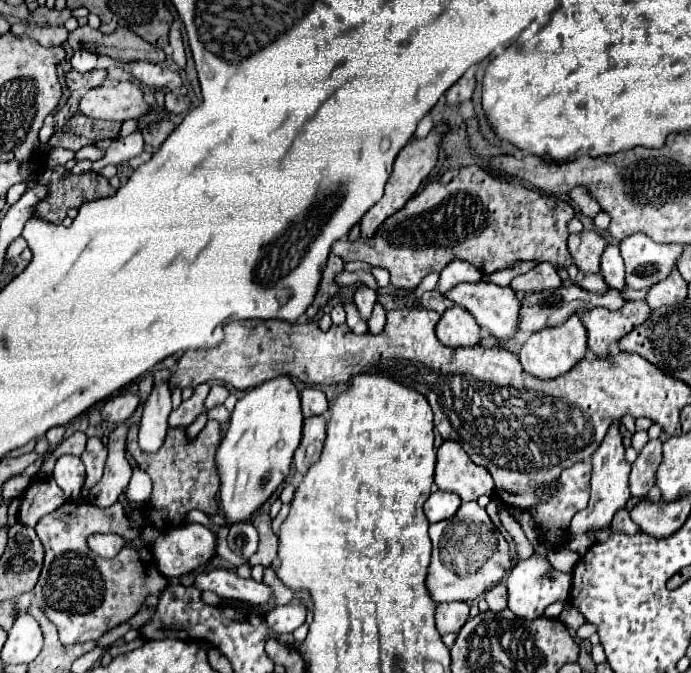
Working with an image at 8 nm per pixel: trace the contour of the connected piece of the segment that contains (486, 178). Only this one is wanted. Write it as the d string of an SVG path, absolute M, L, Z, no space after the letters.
M470 165L460 169L460 173L448 185L428 183L414 199L410 199L400 211L396 211L380 225L380 231L374 233L372 241L348 241L342 237L332 245L332 251L342 261L364 261L374 267L388 269L392 285L408 291L414 291L428 273L440 273L452 259L464 259L484 275L512 267L516 261L546 261L556 269L566 269L572 263L566 245L566 225L574 215L574 209L554 195L546 195L538 189L526 189L518 181L506 181L480 165Z

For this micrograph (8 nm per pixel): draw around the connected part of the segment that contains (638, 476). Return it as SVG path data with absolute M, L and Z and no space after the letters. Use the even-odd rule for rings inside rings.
M652 439L640 451L630 473L630 491L634 497L644 497L656 481L656 469L662 459L662 441Z

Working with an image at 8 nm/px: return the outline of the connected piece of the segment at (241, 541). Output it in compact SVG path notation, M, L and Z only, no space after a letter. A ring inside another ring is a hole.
M234 523L230 525L230 535L228 535L228 547L248 559L252 553L256 553L258 547L258 533L250 523Z

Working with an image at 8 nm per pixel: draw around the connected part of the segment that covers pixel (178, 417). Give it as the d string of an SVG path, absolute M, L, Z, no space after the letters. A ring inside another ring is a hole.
M204 383L204 385L198 385L194 389L194 395L188 399L188 401L182 401L182 405L178 409L174 409L170 413L170 427L188 427L204 409L204 399L208 395L210 387Z

